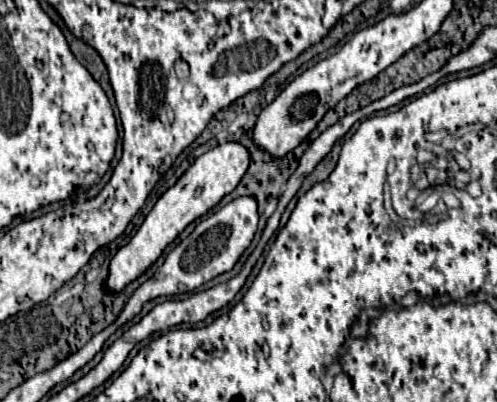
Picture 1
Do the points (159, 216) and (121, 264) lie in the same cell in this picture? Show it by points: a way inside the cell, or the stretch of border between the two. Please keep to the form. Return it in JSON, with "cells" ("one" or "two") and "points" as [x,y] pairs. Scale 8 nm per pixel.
{"cells":"one","points":[[149,249],[122,260]]}

